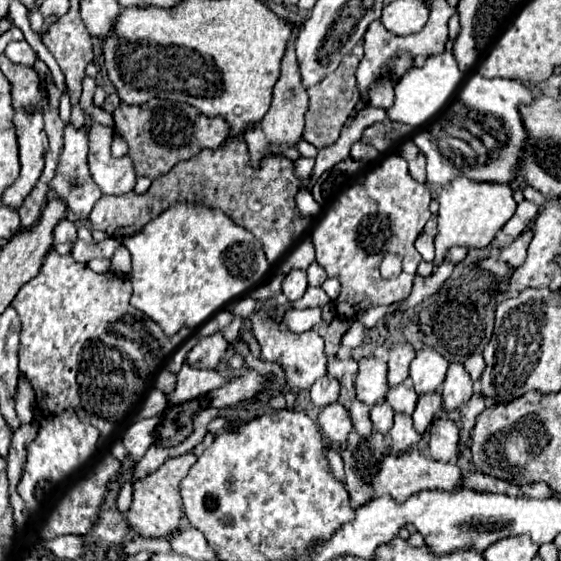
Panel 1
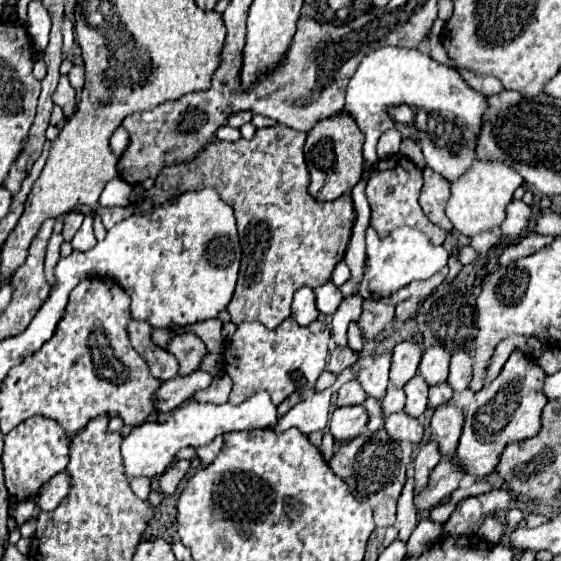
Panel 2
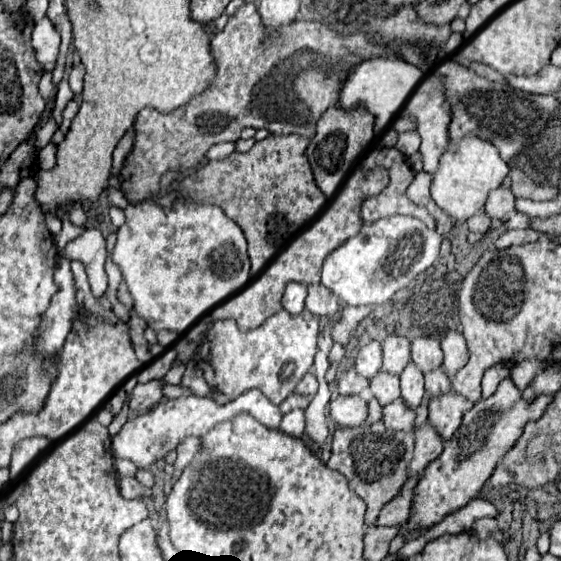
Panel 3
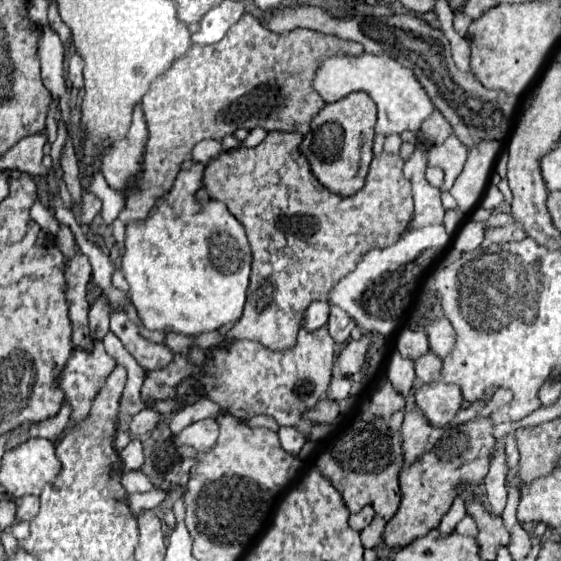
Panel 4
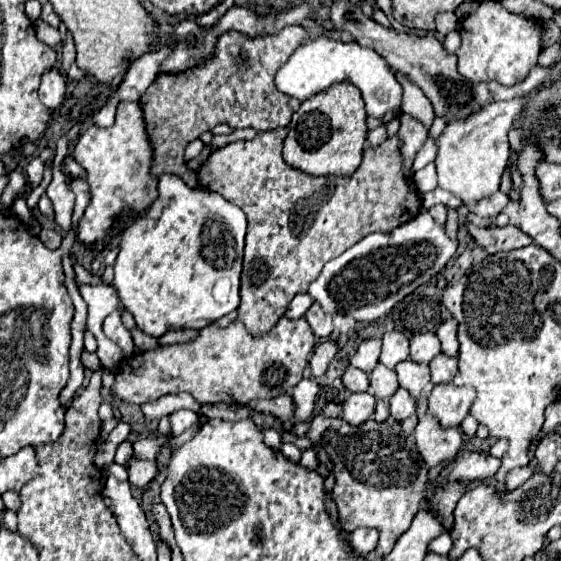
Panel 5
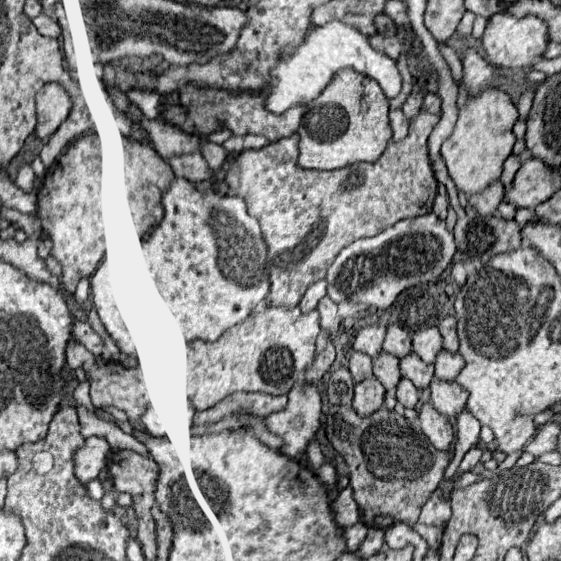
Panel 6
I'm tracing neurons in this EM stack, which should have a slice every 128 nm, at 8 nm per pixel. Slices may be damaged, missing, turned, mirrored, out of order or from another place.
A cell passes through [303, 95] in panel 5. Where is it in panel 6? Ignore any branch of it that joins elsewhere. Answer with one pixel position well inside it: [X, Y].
[297, 81]

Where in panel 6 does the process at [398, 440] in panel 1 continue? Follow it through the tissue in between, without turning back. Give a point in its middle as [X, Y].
[408, 396]

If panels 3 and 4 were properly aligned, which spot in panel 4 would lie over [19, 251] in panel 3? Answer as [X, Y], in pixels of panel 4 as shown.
[21, 251]

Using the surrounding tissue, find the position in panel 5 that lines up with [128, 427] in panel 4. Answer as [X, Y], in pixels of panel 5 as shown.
[119, 421]

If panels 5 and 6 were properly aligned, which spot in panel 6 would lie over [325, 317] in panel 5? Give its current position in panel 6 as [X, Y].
[338, 307]

